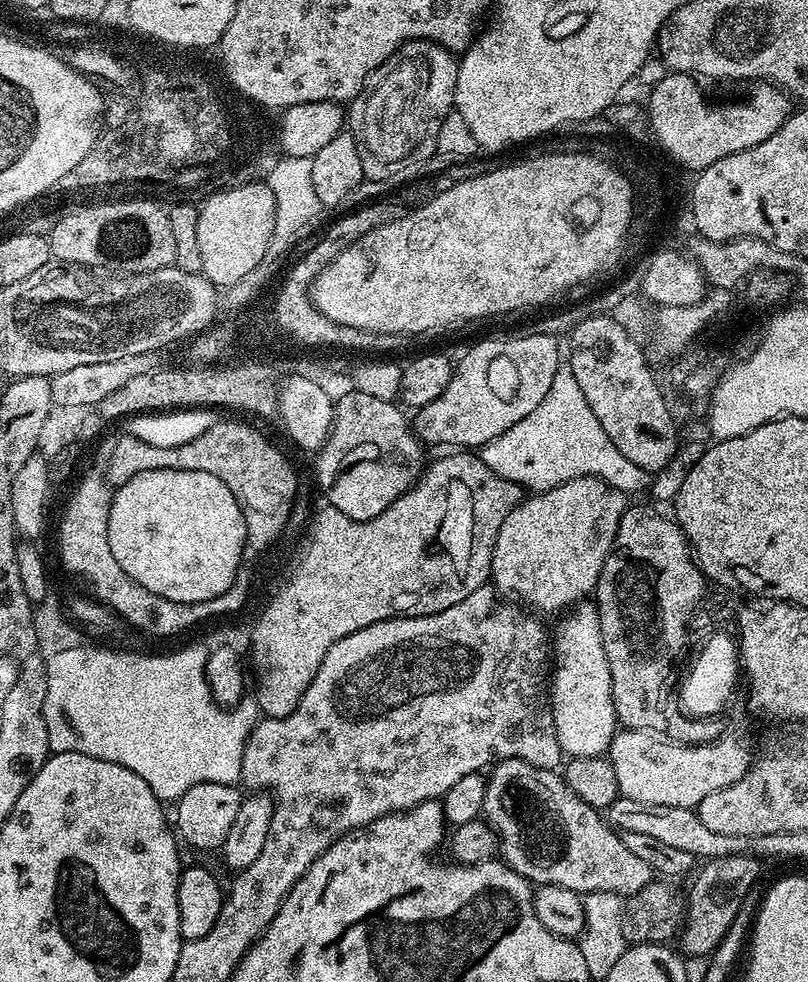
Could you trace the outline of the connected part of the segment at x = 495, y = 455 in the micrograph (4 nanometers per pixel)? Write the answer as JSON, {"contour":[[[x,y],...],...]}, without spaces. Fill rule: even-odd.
{"contour":[[[568,366],[555,372],[549,393],[537,409],[484,445],[478,455],[494,474],[523,487],[528,486],[534,492],[548,491],[562,482],[586,476],[598,477],[625,494],[647,491],[652,481],[651,473],[632,464],[616,449]]]}

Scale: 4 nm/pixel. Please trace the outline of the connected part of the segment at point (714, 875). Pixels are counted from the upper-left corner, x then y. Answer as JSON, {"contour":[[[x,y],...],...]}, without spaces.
{"contour":[[[753,855],[714,857],[705,859],[699,865],[698,871],[691,877],[691,880],[693,879],[692,889],[689,890],[688,894],[686,893],[686,911],[683,925],[678,933],[678,941],[680,940],[681,944],[679,947],[685,957],[707,957],[720,945],[726,930],[730,930],[730,926],[734,922],[734,914],[738,914],[742,902],[753,891],[752,887],[755,886],[756,879],[760,876],[760,865],[762,865],[761,861]]]}

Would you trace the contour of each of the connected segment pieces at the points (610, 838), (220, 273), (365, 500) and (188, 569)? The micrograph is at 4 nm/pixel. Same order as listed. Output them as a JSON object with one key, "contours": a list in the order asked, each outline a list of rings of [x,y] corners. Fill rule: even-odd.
{"contours":[[[[525,760],[491,765],[482,816],[496,832],[503,863],[537,885],[566,886],[581,894],[613,892],[627,898],[654,880],[650,866],[633,855],[607,819],[582,802],[553,769],[535,768]]],[[[267,183],[234,186],[232,190],[220,191],[216,199],[198,214],[198,250],[202,253],[202,272],[204,277],[217,289],[230,290],[240,284],[250,270],[254,270],[264,261],[270,238],[274,234],[274,194]]],[[[349,389],[348,393],[337,397],[333,409],[333,430],[316,454],[316,478],[324,490],[325,500],[331,507],[342,510],[351,520],[373,520],[386,510],[403,493],[419,481],[426,464],[425,449],[416,439],[413,427],[404,416],[405,411],[393,401],[374,398],[362,391]]],[[[146,470],[134,478],[130,478],[130,482],[119,485],[112,494],[108,532],[111,553],[114,554],[115,561],[122,566],[126,574],[130,578],[134,578],[134,582],[138,582],[139,586],[146,590],[179,604],[201,604],[207,599],[218,598],[220,594],[229,590],[245,559],[244,543],[248,537],[244,510],[234,498],[234,494],[230,492],[230,486],[226,486],[226,482],[222,482],[222,478],[214,478],[214,474],[206,474],[202,470]]]]}

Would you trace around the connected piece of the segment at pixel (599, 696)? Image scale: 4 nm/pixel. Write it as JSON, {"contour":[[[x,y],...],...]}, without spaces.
{"contour":[[[580,602],[564,617],[566,618],[561,622],[556,636],[554,632],[554,667],[550,672],[550,703],[554,730],[558,734],[560,750],[565,757],[604,756],[612,744],[612,737],[618,731],[618,721],[614,710],[610,669],[604,662],[605,655],[602,651],[600,615],[595,603]]]}

